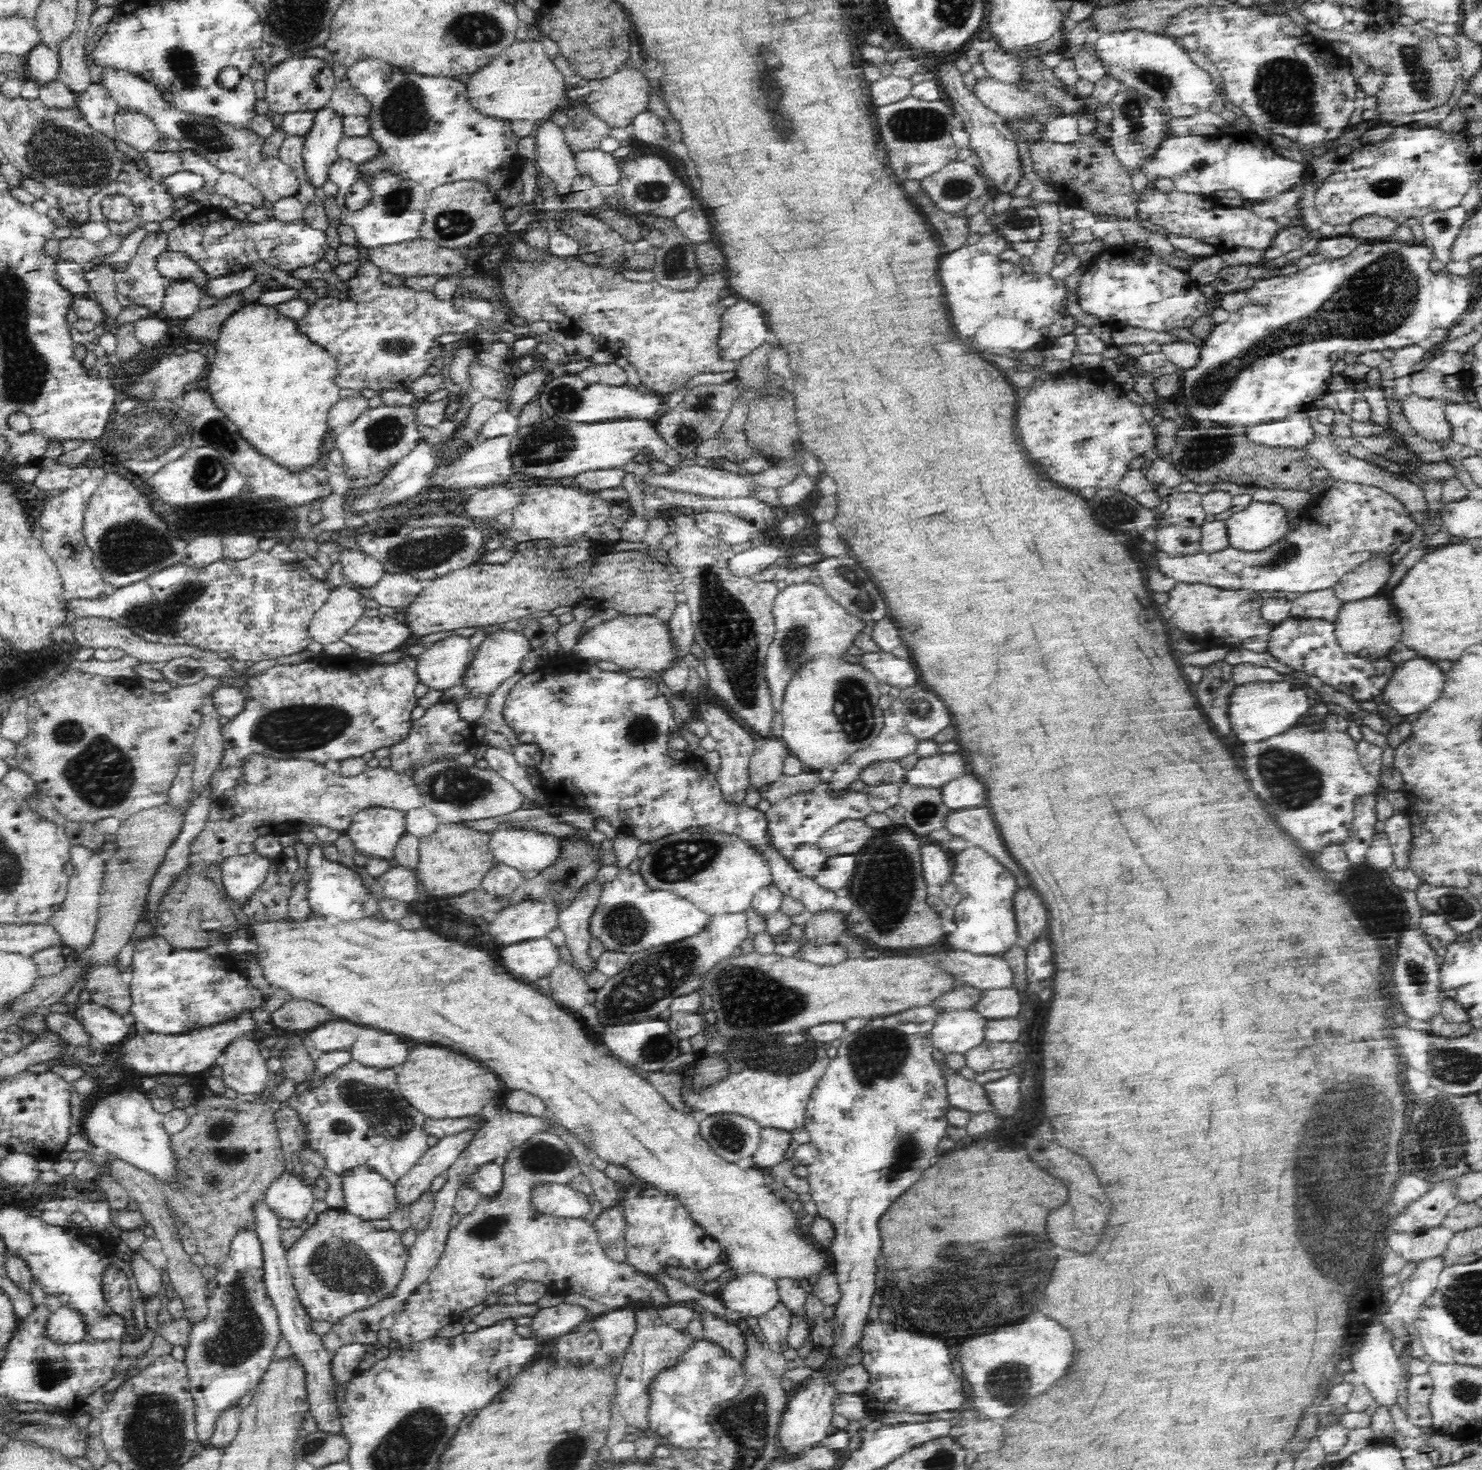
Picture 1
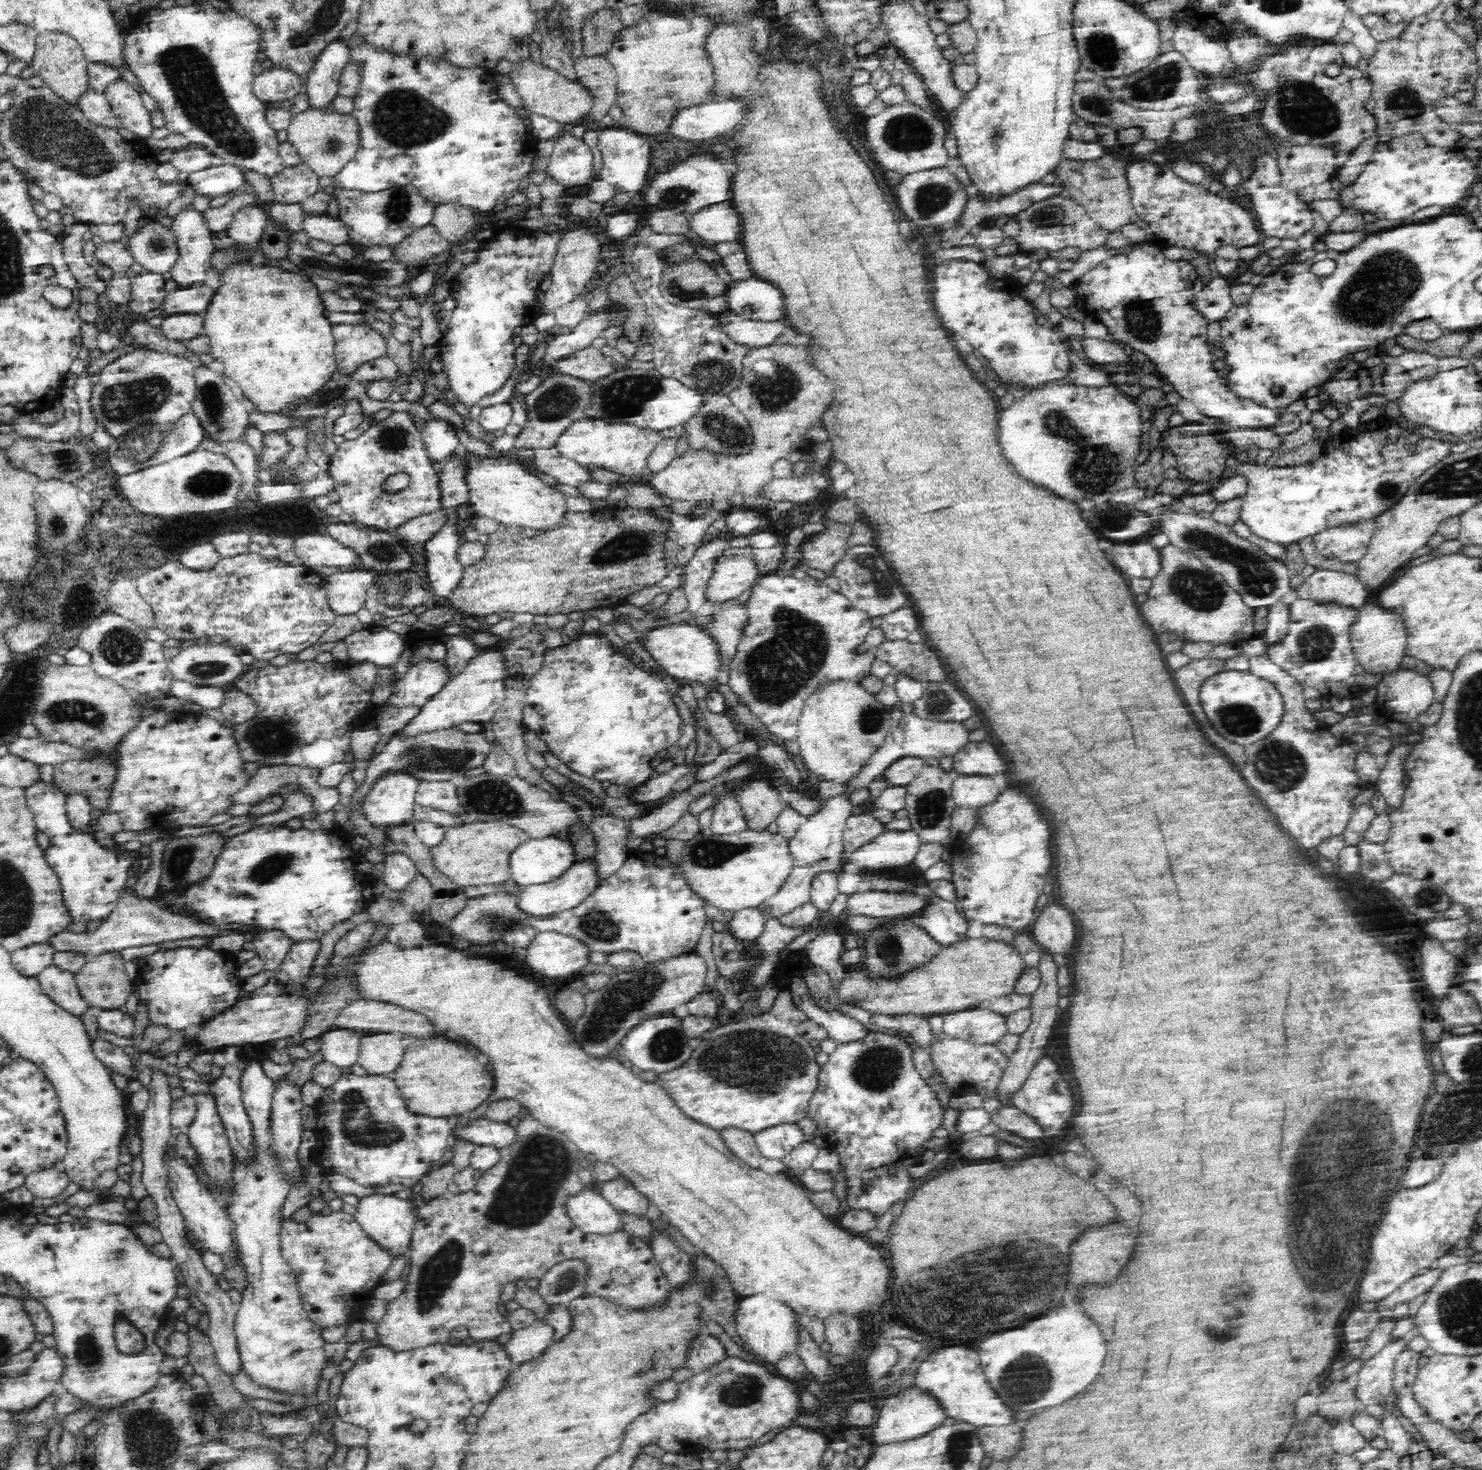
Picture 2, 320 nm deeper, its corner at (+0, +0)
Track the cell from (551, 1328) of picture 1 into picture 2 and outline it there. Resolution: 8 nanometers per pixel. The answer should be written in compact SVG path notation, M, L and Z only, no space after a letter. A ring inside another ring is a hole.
M535 1319L525 1327L512 1331L510 1340L504 1345L512 1362L517 1365L534 1360L552 1345L554 1326L545 1320Z

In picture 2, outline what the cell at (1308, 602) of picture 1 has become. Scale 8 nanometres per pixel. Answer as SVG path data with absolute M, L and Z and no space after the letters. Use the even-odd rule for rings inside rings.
M1315 568L1315 571L1308 576L1304 582L1296 588L1299 598L1311 600L1314 604L1335 604L1346 608L1360 608L1366 604L1370 591L1357 582L1352 574L1343 573L1328 569Z

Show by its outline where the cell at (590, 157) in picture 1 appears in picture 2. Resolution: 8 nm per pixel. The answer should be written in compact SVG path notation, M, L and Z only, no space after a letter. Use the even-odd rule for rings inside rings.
M569 131L561 132L549 156L548 168L544 174L552 175L567 187L589 184L594 176L594 155L583 138L577 138Z

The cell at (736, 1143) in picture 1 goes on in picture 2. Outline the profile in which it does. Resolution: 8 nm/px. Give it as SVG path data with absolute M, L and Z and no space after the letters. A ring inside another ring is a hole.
M725 1128L720 1131L726 1146L745 1164L759 1169L761 1152L758 1150L753 1133L741 1128Z

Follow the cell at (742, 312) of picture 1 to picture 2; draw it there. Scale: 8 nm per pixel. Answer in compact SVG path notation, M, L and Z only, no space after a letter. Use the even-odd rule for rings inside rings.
M752 277L733 282L725 293L729 310L754 322L778 322L785 318L780 292Z

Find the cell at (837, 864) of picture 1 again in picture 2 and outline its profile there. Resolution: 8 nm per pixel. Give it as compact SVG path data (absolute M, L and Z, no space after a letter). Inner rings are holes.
M912 830L886 831L858 850L845 854L841 870L873 872L880 868L908 866L913 862L921 844L920 837Z

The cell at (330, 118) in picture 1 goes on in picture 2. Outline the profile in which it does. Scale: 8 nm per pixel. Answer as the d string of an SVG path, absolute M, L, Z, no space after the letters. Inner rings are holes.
M339 38L328 44L320 53L318 60L314 63L312 70L305 78L305 93L308 94L309 108L319 110L320 112L332 111L332 104L335 98L339 95L339 78L344 70L344 67L351 62L351 48L347 41L340 42Z

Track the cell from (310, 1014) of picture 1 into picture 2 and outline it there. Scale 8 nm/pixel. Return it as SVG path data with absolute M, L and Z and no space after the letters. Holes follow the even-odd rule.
M358 998L338 1011L334 1028L361 1031L364 1034L402 1032L416 1038L434 1036L430 1024L426 1024L426 1018L418 1016L418 1012L394 1008L394 1004Z

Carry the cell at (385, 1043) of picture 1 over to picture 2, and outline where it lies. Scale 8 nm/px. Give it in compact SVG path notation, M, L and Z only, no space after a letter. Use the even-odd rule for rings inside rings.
M399 1033L364 1034L360 1039L357 1063L373 1075L390 1074L394 1072L406 1050L404 1040Z

